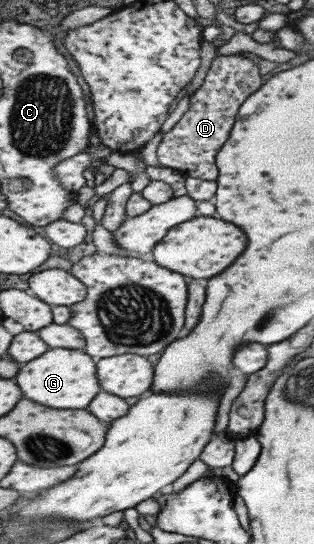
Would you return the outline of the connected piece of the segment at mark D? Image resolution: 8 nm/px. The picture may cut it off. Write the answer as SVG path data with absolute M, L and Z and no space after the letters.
M243 55L217 56L207 71L204 83L190 96L190 107L174 127L164 134L163 141L156 146L161 167L177 170L185 177L193 176L207 181L215 181L219 177L218 153L230 138L231 131L237 121L237 114L246 100L263 88L263 81L259 65L253 59Z

